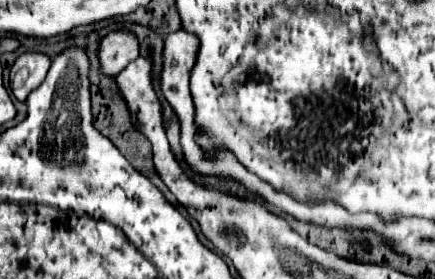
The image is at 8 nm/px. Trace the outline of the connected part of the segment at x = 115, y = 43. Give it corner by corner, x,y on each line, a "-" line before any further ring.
129,30
109,32
99,48
101,68
105,74
117,76
129,62
139,58
139,40

